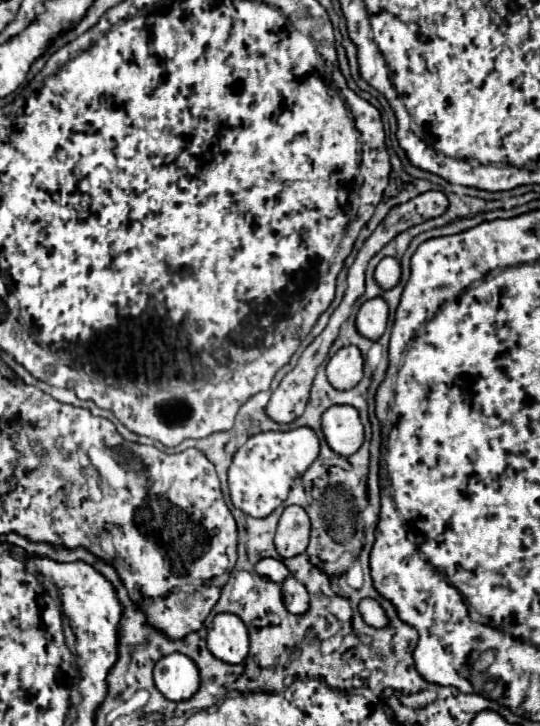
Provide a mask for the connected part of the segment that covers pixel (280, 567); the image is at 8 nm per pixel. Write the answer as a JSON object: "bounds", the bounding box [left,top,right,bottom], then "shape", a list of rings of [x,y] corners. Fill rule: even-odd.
{"bounds":[255,559,289,583],"shape":[[[261,559],[255,565],[255,571],[273,583],[281,583],[289,575],[289,569],[279,559]]]}

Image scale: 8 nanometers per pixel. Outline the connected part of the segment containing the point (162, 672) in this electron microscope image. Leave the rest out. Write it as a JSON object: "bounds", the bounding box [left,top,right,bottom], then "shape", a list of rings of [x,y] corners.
{"bounds":[153,653,199,701],"shape":[[[171,653],[155,663],[153,669],[155,687],[169,701],[185,701],[193,697],[199,689],[199,669],[197,665],[181,653]]]}

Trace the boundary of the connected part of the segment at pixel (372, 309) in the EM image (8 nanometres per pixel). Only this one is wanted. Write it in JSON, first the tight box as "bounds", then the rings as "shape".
{"bounds":[355,297,389,341],"shape":[[[381,297],[369,299],[359,307],[359,313],[357,313],[357,319],[355,319],[357,331],[367,339],[377,341],[385,333],[387,317],[389,317],[387,303]]]}

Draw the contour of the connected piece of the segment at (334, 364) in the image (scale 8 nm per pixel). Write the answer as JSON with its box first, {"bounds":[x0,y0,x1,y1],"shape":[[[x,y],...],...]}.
{"bounds":[327,345,363,389],"shape":[[[349,345],[339,349],[327,363],[327,379],[329,383],[339,389],[353,389],[363,377],[363,357],[357,347]]]}

